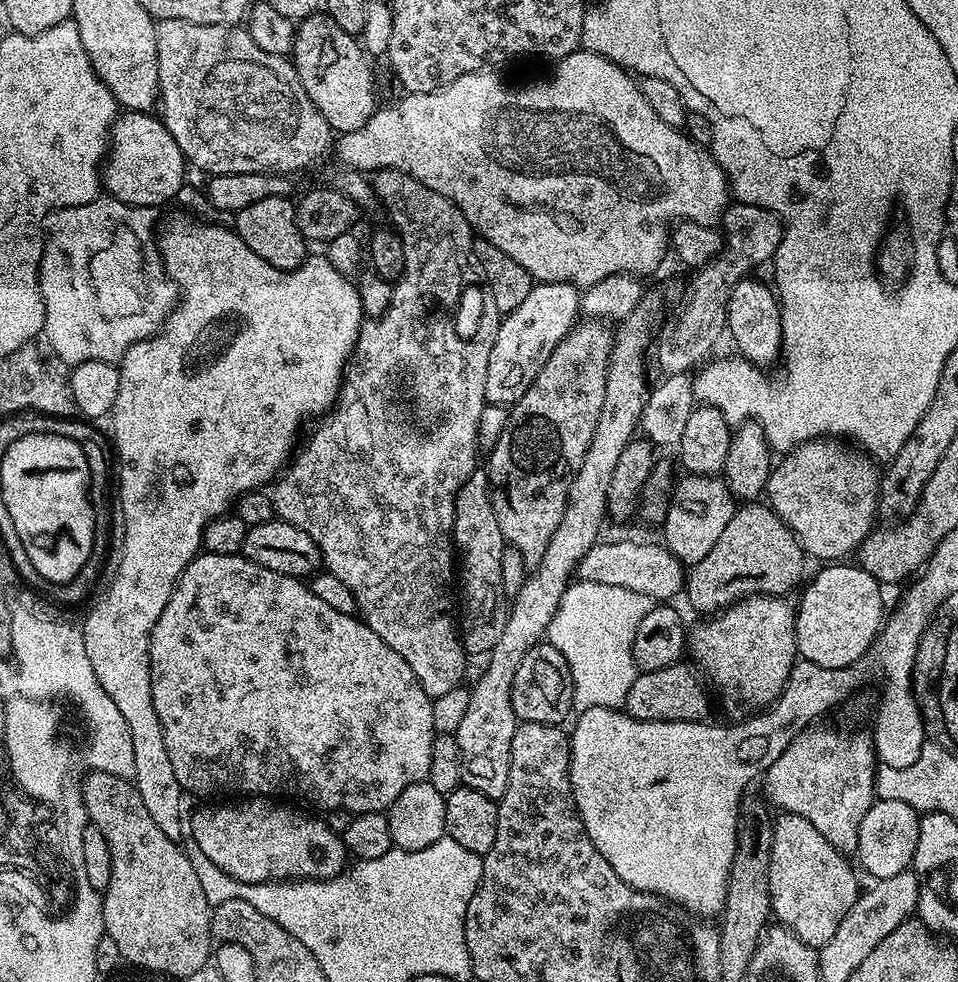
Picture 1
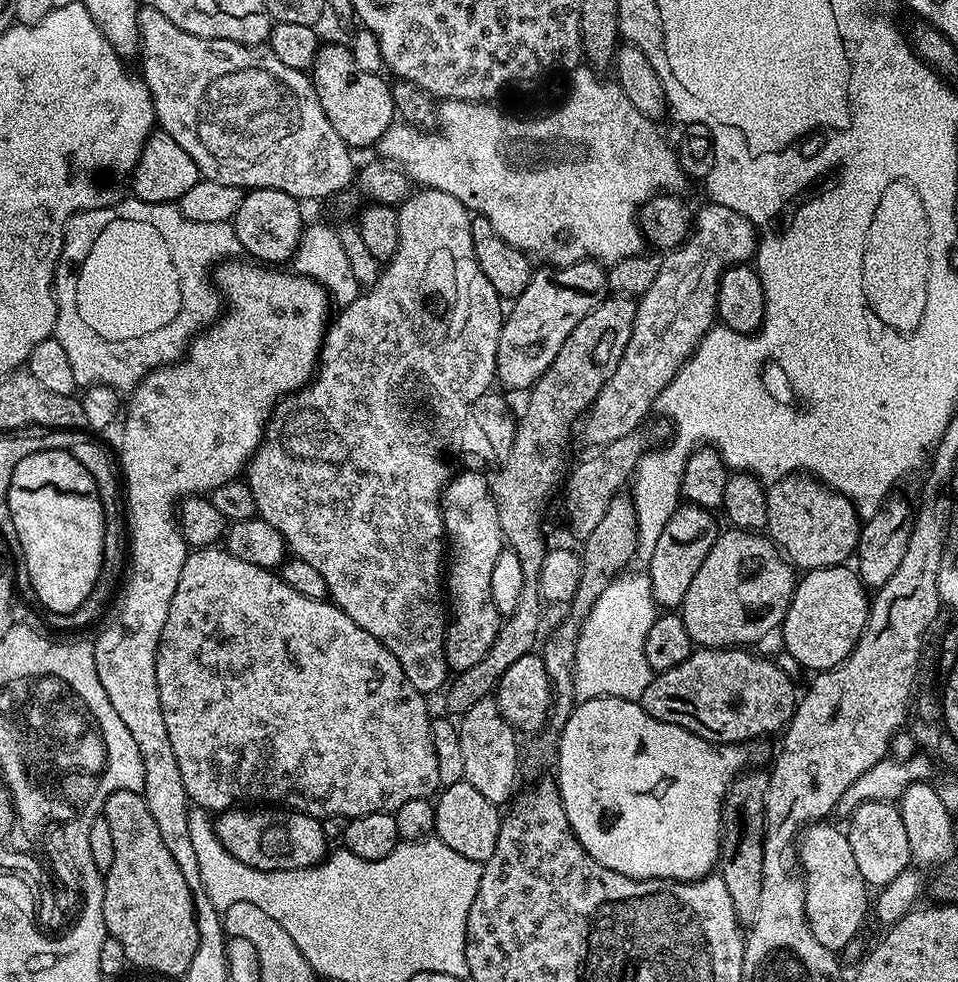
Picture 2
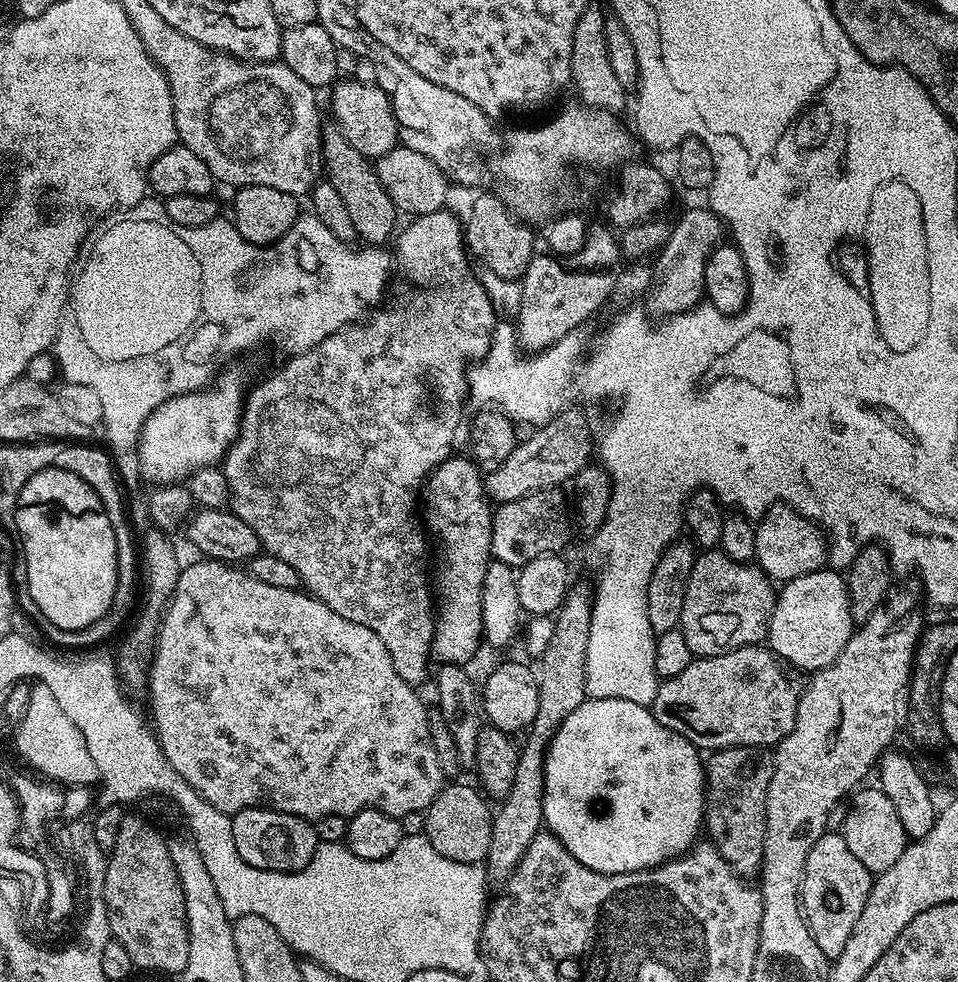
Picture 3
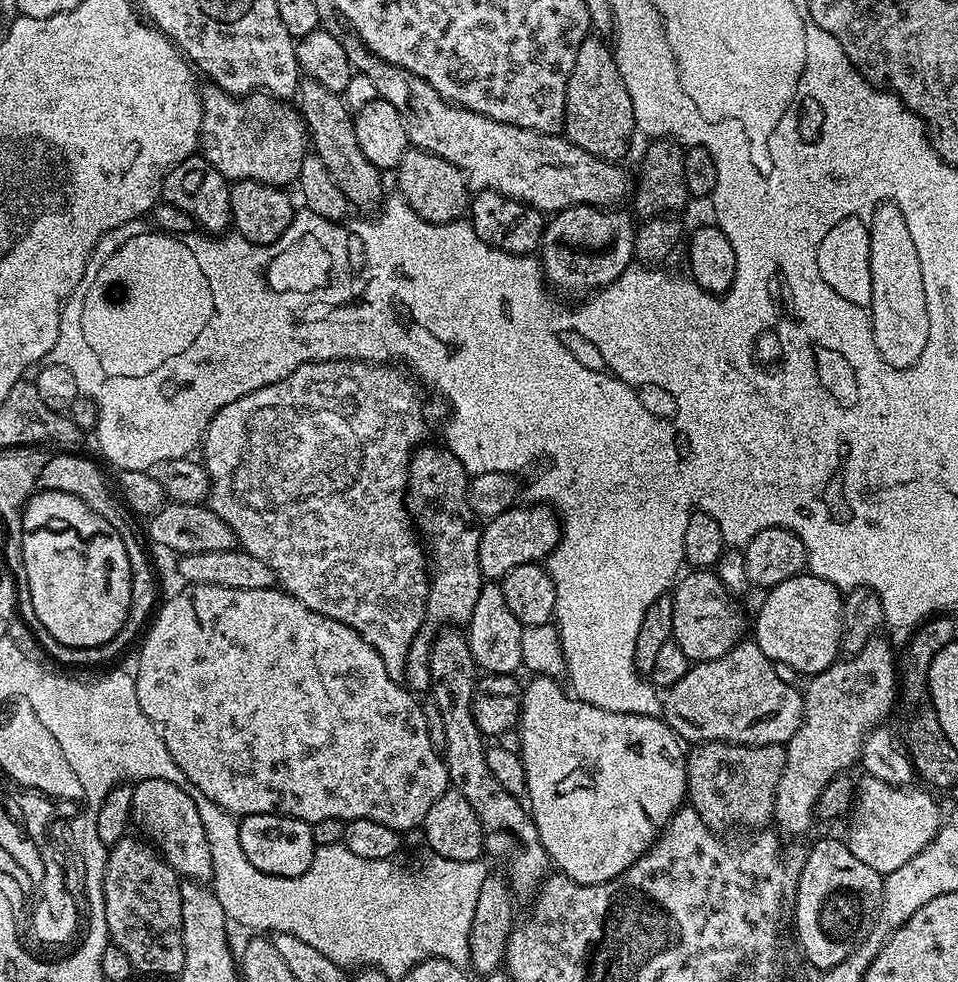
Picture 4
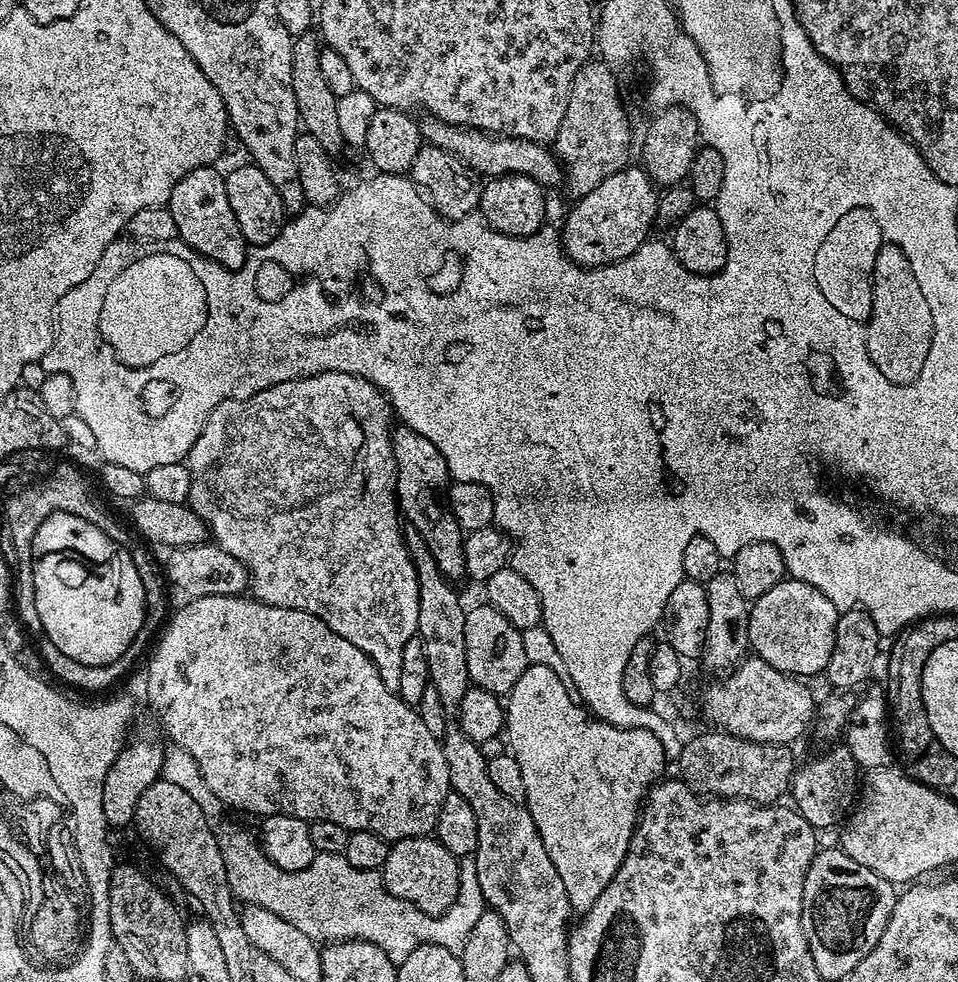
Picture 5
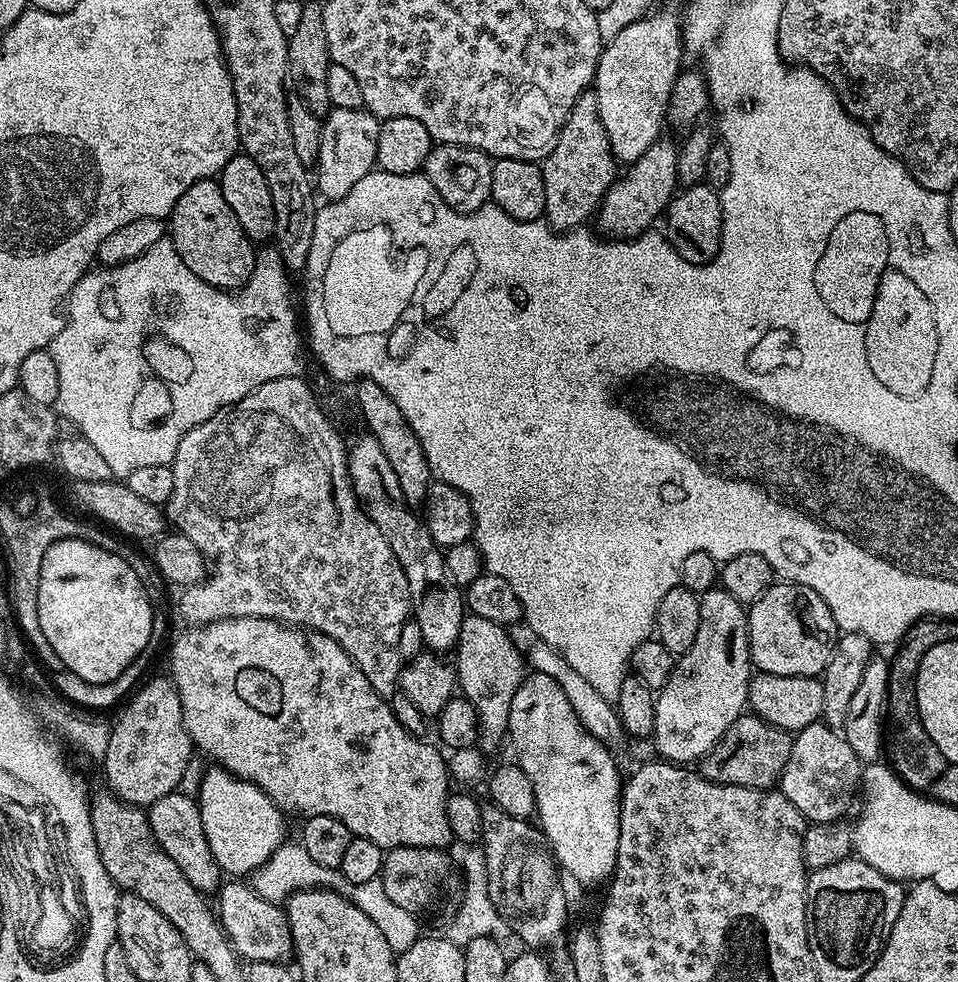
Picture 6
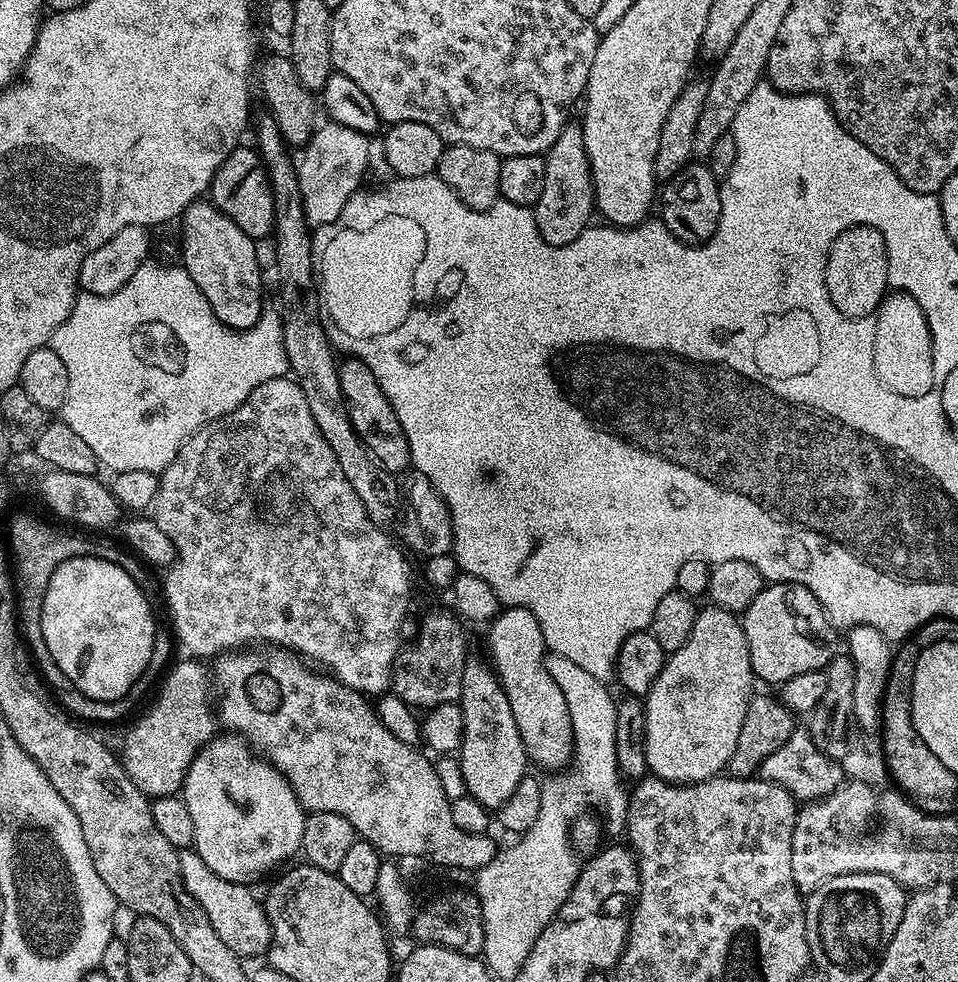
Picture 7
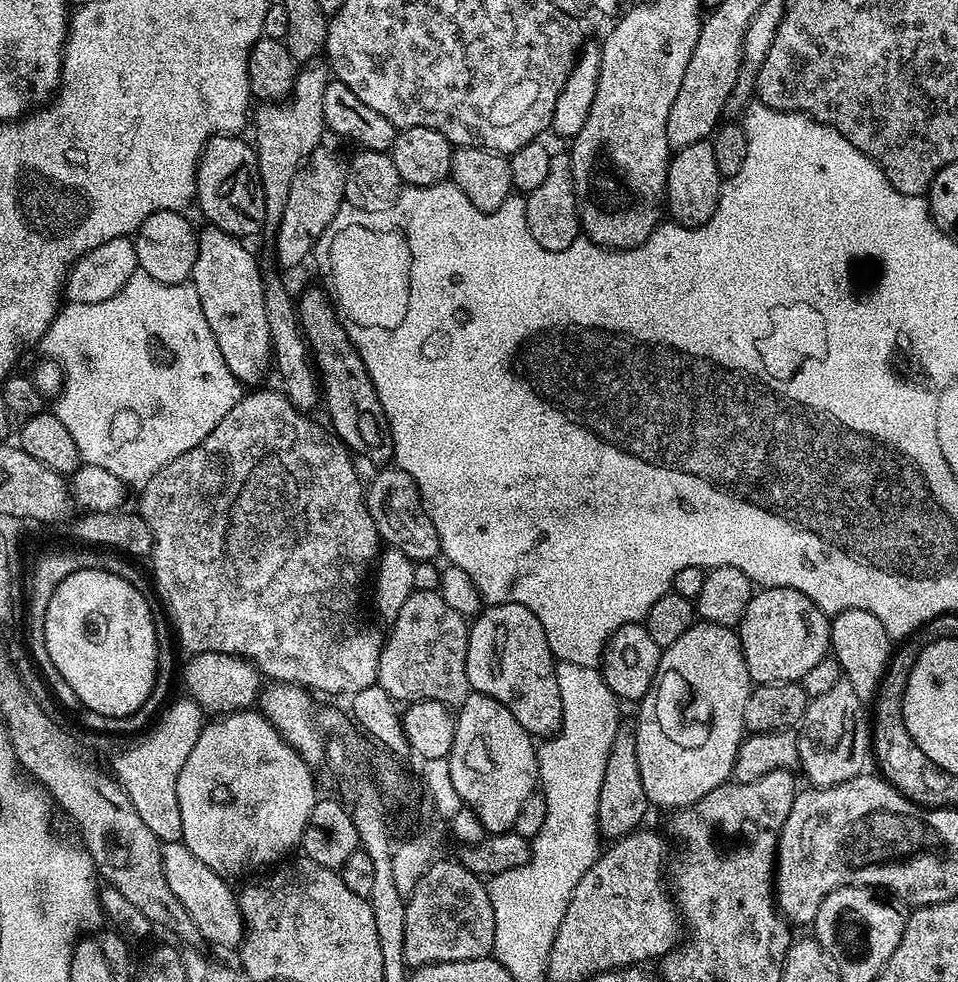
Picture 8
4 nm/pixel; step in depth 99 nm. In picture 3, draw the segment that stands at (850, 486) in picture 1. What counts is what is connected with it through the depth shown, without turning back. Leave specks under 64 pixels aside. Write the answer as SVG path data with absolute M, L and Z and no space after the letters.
M772 504L766 514L759 517L756 529L756 558L755 563L768 575L773 582L787 582L794 578L802 578L802 574L821 571L828 558L828 542L820 525L798 515L788 504Z

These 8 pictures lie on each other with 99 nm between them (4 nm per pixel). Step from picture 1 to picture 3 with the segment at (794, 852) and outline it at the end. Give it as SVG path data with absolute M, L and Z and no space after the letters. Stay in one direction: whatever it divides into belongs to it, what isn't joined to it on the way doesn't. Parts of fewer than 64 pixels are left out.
M825 831L818 842L814 842L810 858L806 858L800 895L804 921L808 923L810 934L814 934L814 942L818 942L818 950L822 950L822 954L830 958L842 954L842 946L846 946L846 938L850 938L850 933L854 931L862 915L862 906L866 906L873 879L873 873L868 872L858 858L854 858L841 833Z

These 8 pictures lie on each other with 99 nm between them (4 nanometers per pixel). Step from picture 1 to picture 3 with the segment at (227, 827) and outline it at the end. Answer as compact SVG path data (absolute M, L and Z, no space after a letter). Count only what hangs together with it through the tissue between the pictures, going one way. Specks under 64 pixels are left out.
M247 808L232 816L234 830L234 846L238 846L238 854L242 854L242 862L255 868L265 868L268 872L299 872L306 867L316 853L315 827L303 816L291 816L285 812L274 812L270 808Z

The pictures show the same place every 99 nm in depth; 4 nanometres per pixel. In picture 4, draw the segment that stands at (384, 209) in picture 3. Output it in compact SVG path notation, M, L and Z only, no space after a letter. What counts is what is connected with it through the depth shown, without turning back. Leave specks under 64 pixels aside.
M304 78L296 87L294 102L308 126L311 151L320 156L322 162L326 162L326 170L330 170L330 175L334 177L334 182L338 182L342 194L346 194L349 205L353 209L375 209L386 196L384 180L380 177L383 175L381 169L376 168L374 162L366 158L366 154L362 154L362 149L358 146L358 134L354 134L354 116L343 95L334 90L326 90L322 82Z

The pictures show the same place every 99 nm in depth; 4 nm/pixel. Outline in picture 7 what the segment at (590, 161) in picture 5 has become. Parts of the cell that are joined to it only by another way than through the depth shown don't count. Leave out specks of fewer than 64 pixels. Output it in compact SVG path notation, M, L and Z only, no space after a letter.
M579 123L565 124L554 146L548 148L544 156L542 198L538 198L534 211L541 238L555 248L572 244L574 238L578 238L578 234L589 227L591 220L588 219L594 216L592 171L584 145L584 130Z

